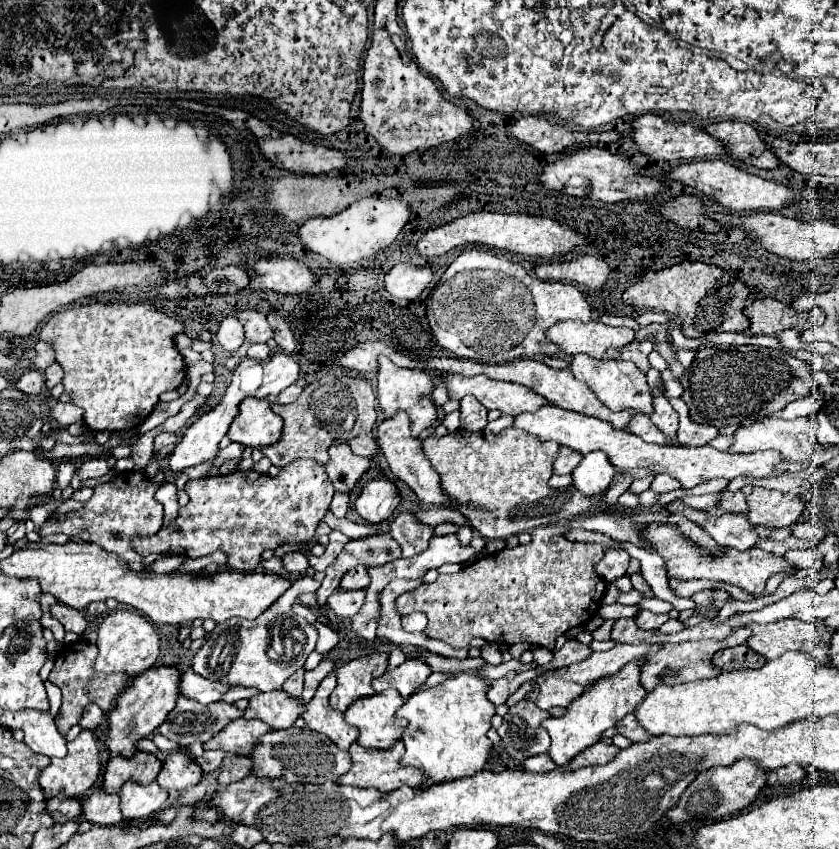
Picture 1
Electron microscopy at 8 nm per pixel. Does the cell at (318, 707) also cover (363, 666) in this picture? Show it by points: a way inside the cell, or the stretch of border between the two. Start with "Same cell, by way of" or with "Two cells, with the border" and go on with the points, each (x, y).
Two cells, with the border (335, 670), (337, 685), (330, 695), (329, 702), (334, 709), (344, 714)

